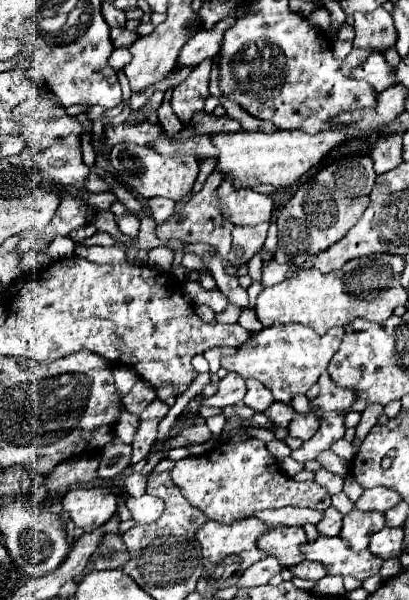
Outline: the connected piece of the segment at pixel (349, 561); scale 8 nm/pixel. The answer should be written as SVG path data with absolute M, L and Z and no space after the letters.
M319 535L317 541L305 543L301 551L309 561L323 563L327 573L341 575L341 577L351 575L359 581L365 581L369 575L379 573L383 565L381 557L375 557L373 553L369 553L369 549L359 551L359 553L349 551L349 545L341 541L339 537Z

